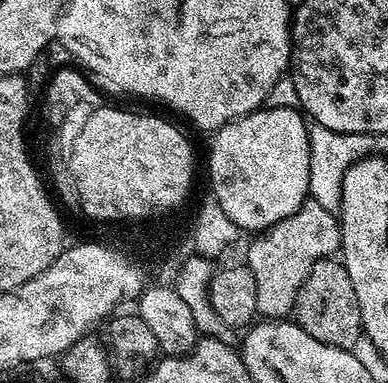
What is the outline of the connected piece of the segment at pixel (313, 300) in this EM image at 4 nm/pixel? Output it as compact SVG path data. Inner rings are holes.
M327 258L308 270L308 278L304 278L304 286L300 286L296 294L292 316L309 336L316 338L316 342L324 342L328 346L353 350L363 339L360 302L356 302L352 278L348 278L348 270L341 259Z

